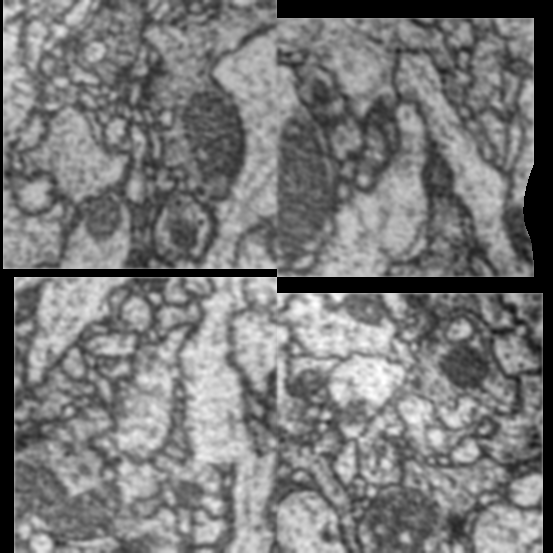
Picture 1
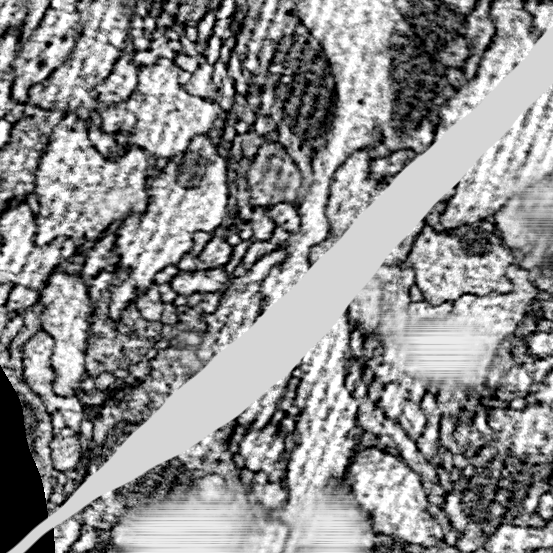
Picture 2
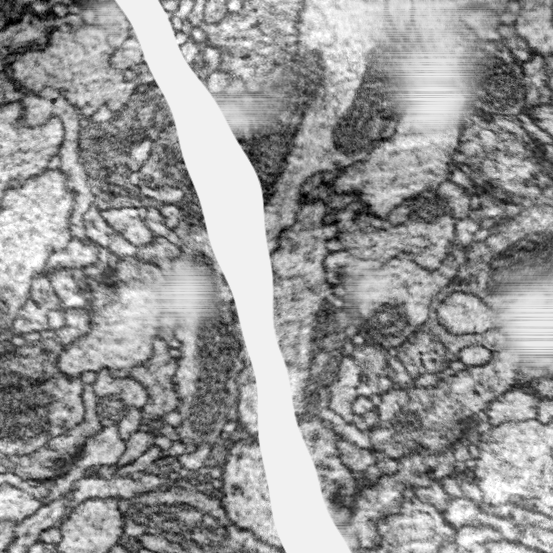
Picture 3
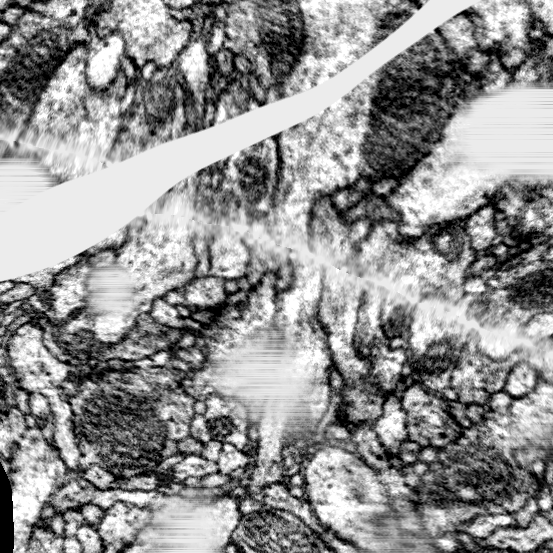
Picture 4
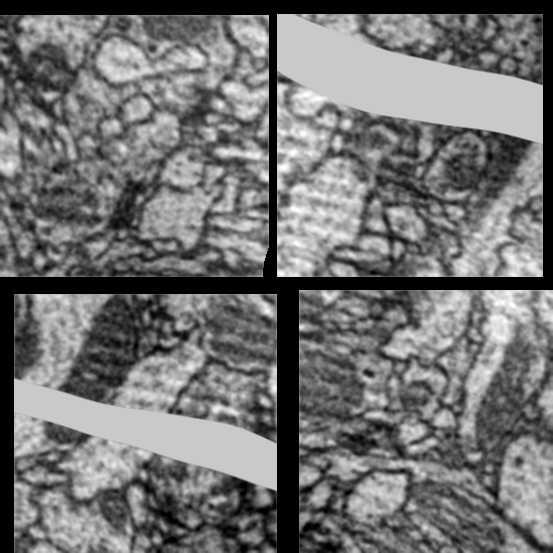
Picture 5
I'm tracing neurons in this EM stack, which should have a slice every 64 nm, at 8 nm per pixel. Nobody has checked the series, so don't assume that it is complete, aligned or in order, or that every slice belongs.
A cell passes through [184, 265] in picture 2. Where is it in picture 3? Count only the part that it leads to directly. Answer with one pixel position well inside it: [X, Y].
[128, 223]

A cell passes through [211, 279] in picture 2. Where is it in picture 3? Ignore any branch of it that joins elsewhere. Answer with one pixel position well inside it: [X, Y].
[79, 255]

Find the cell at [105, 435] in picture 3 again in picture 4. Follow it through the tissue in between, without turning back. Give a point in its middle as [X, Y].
[230, 459]

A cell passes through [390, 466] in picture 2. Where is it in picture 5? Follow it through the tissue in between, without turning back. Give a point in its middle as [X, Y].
[533, 488]

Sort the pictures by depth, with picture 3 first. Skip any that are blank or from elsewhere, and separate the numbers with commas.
3, 5, 4, 1, 2

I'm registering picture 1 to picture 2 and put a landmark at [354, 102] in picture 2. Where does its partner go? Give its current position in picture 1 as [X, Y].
[266, 163]

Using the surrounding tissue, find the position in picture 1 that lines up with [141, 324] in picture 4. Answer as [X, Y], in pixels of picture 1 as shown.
[57, 380]

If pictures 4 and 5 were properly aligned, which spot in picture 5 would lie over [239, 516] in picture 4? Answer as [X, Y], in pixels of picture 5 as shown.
[417, 486]

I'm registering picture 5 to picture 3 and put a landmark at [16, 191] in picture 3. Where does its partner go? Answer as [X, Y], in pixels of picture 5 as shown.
[300, 187]

